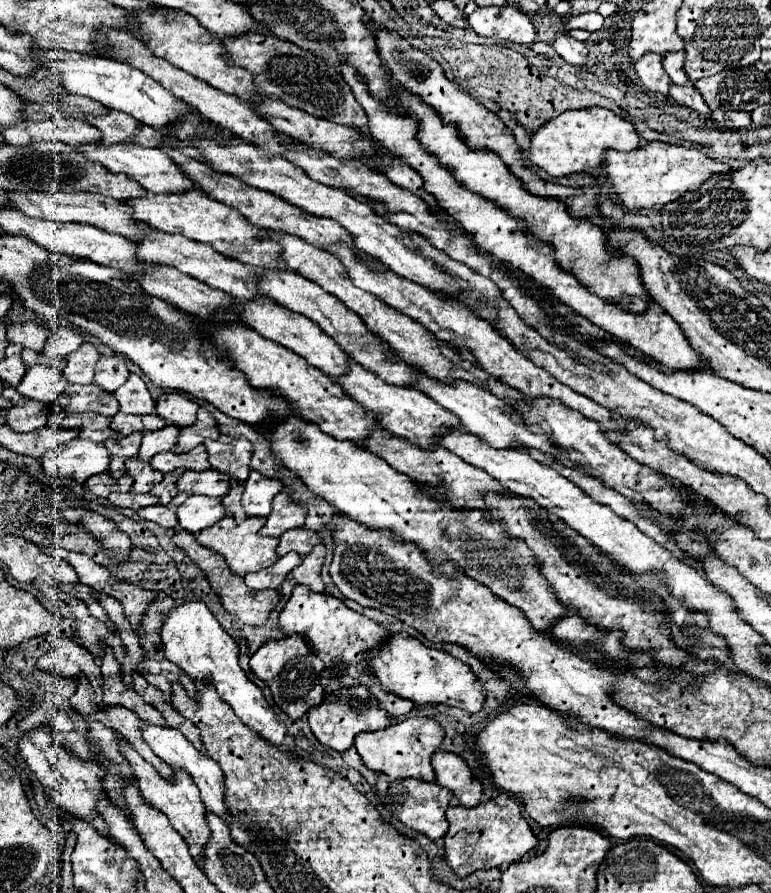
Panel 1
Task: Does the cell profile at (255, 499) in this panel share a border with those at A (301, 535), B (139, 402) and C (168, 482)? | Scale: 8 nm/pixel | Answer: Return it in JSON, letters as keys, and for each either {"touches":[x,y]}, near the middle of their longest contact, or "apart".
{"A":"apart","B":"apart","C":"apart"}

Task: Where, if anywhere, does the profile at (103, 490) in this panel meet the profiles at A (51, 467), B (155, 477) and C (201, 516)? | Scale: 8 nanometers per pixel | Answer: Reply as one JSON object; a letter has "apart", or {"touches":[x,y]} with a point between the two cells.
{"A":{"touches":[94,475]},"B":{"touches":[131,478]},"C":"apart"}

